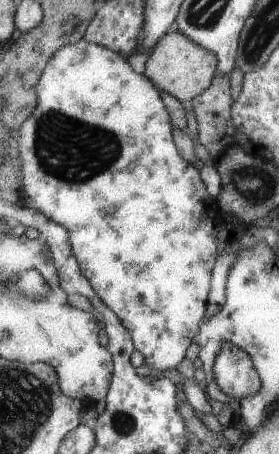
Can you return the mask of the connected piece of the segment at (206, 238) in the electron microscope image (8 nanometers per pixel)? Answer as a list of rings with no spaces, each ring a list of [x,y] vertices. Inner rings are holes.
[[[84,39],[60,47],[46,62],[44,70],[35,86],[36,108],[22,121],[17,134],[17,147],[21,160],[22,200],[21,205],[28,209],[43,212],[43,216],[53,223],[61,224],[68,231],[68,240],[80,269],[81,275],[92,287],[94,294],[118,317],[122,326],[129,332],[134,350],[143,356],[143,362],[157,371],[176,368],[184,358],[184,350],[190,338],[199,332],[200,318],[204,304],[208,300],[209,278],[212,276],[212,262],[216,260],[216,232],[221,231],[225,218],[218,211],[216,198],[210,198],[198,176],[198,169],[182,160],[176,143],[173,141],[173,123],[168,120],[169,111],[164,108],[164,100],[156,88],[142,73],[136,74],[126,59],[109,48],[86,42]]]

